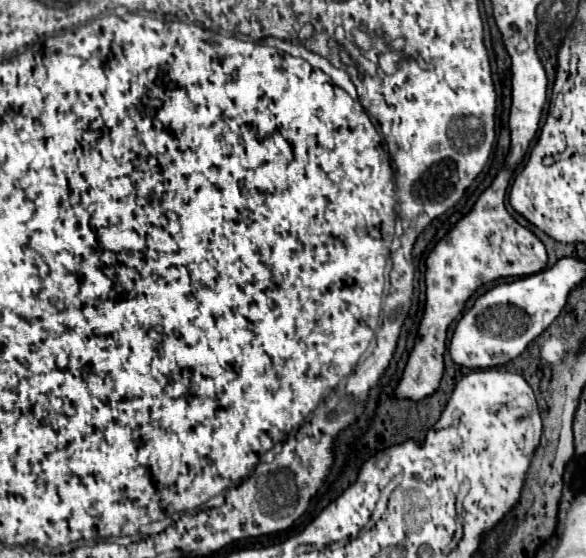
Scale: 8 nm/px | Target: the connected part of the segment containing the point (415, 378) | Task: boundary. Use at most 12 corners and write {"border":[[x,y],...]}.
{"border":[[502,168],[426,258],[426,306],[396,398],[444,374],[446,330],[476,288],[546,268]]}

